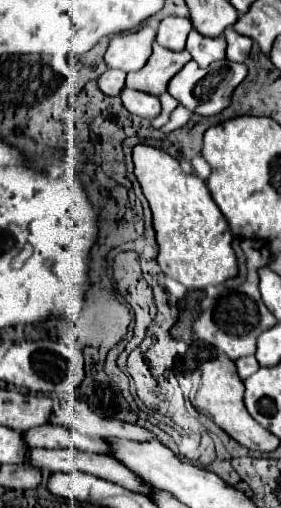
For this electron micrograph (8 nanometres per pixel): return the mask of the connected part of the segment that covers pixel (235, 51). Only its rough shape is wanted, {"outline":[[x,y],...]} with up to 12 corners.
{"outline":[[233,27],[225,29],[225,59],[243,63],[253,41],[239,35]]}

